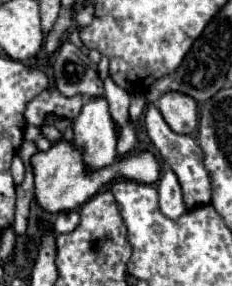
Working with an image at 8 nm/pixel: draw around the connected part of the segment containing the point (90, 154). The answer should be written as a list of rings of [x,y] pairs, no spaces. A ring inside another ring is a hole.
[[[91,97],[83,105],[79,117],[73,121],[73,131],[73,145],[85,151],[83,155],[89,169],[101,169],[117,159],[117,129],[105,97]]]

